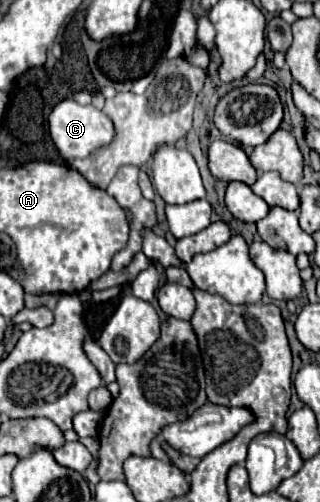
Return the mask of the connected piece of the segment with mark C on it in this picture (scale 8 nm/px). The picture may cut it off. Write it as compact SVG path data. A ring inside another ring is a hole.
M63 99L49 113L49 133L63 159L87 157L91 151L109 145L113 139L111 119L93 105L79 105L75 99Z

